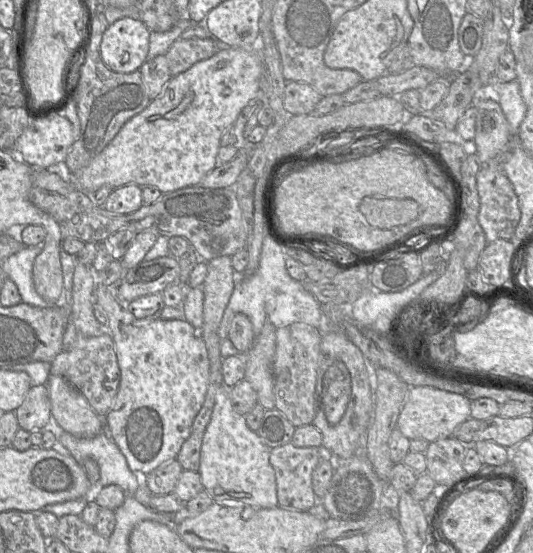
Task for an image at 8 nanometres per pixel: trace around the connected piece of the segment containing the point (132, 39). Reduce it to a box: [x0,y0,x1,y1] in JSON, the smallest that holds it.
[100,16,150,73]

